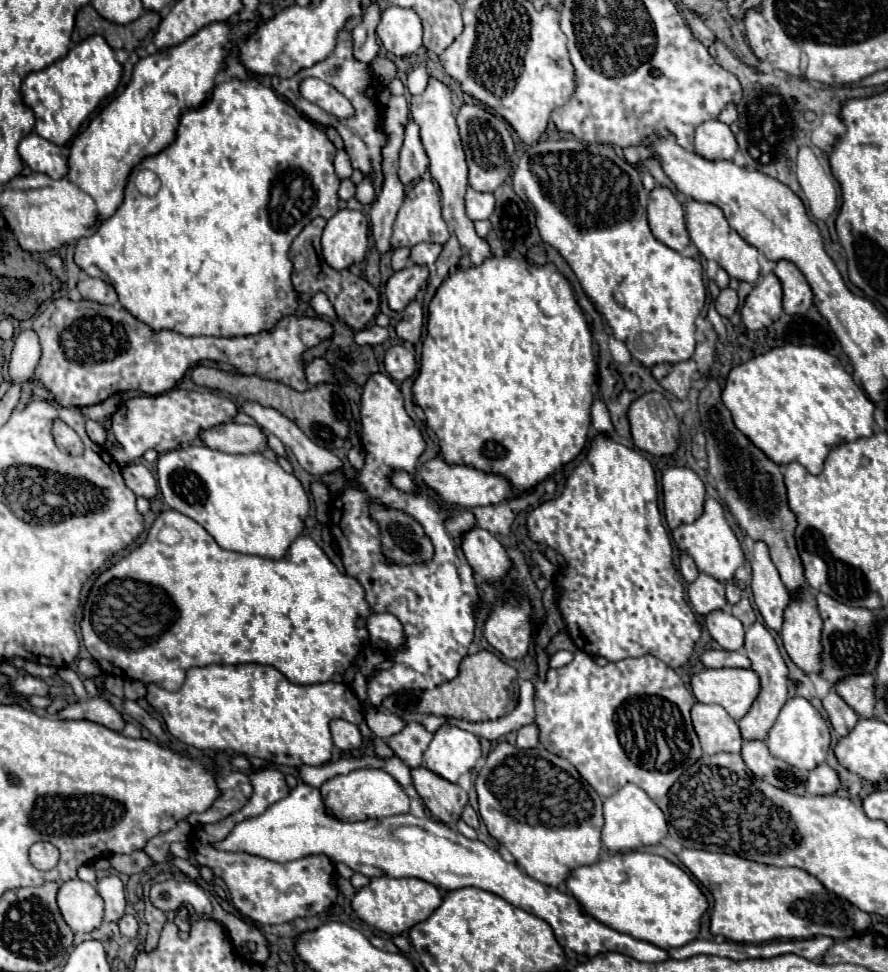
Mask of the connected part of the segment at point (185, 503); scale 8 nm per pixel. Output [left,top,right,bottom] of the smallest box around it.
[158,444,308,558]

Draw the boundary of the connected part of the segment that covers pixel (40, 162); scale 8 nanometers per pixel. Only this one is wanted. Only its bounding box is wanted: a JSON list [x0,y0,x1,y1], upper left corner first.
[18,132,68,178]

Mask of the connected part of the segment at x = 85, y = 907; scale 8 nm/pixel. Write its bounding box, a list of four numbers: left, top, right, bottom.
[58,878,104,934]

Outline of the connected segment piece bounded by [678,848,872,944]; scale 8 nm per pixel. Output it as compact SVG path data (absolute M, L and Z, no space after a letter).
M684 848L678 854L678 860L690 870L690 874L696 878L696 882L714 898L714 906L710 912L710 932L722 934L730 942L738 944L760 944L770 940L802 940L802 938L814 938L814 936L830 936L830 938L850 938L852 934L864 934L872 920L866 912L852 906L848 900L838 898L836 894L824 890L816 878L812 878L808 872L800 868L778 868L778 866L766 866L758 864L740 856L732 854L718 854L708 850L692 850Z

